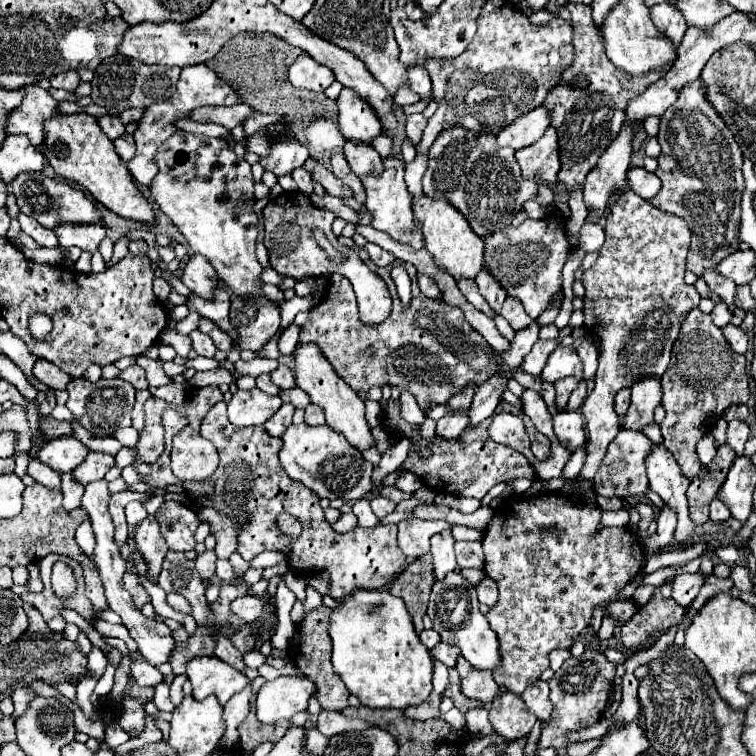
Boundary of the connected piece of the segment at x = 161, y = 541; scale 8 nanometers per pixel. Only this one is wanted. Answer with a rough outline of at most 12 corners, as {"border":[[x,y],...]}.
{"border":[[155,516],[135,526],[133,540],[157,582],[169,548]]}

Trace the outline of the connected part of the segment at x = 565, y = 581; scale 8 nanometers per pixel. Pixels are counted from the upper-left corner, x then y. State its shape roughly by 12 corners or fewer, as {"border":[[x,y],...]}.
{"border":[[557,494],[509,498],[483,534],[495,682],[521,694],[641,540]]}

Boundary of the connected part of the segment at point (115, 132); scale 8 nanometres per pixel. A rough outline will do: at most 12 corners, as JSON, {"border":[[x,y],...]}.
{"border":[[101,116],[103,130],[111,140],[125,134],[117,116]]}

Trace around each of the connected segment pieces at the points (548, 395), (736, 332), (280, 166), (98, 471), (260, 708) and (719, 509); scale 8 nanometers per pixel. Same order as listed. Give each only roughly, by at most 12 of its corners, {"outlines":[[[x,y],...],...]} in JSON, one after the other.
{"outlines":[[[545,384],[541,392],[549,412],[557,414],[555,388],[553,384]],[[727,324],[723,336],[739,354],[747,352],[749,338],[743,328]],[[297,140],[273,144],[259,164],[275,176],[303,166],[307,148]],[[89,450],[83,463],[73,470],[73,480],[87,486],[101,480],[115,464],[105,452]],[[297,676],[265,682],[257,694],[263,724],[307,710],[313,682]],[[715,498],[711,502],[711,520],[727,520],[729,508]]]}

